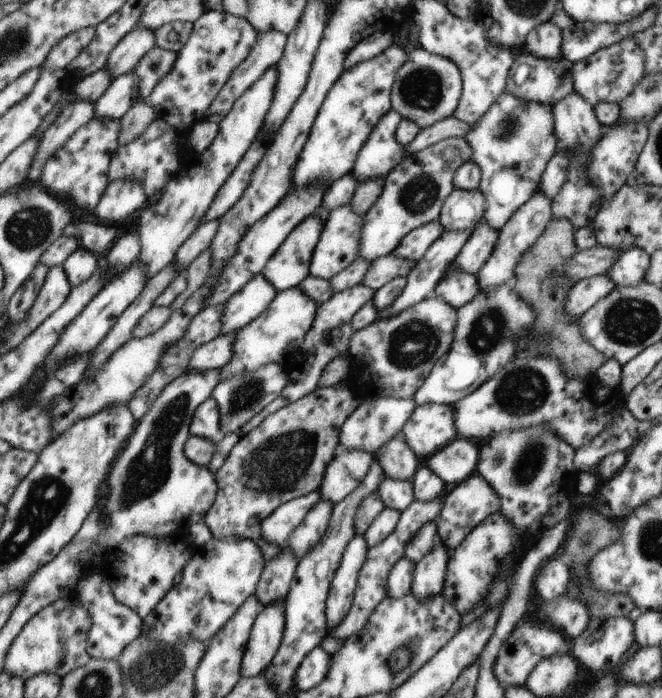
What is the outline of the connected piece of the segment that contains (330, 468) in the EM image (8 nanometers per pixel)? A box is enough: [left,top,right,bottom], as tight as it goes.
[320,448,374,506]

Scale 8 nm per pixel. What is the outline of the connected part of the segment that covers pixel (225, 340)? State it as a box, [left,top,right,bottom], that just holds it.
[186,332,237,371]

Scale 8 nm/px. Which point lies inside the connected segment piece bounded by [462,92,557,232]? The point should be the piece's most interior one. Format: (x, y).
(512, 143)

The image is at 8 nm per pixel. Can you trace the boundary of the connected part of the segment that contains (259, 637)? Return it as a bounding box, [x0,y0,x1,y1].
[242,600,285,677]

